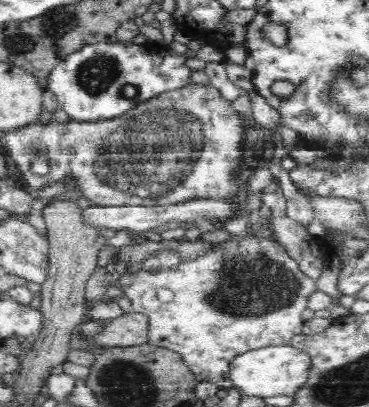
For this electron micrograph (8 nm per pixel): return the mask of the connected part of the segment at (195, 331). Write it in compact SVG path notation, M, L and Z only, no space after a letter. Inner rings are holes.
M272 218L269 220L261 220L263 223L263 228L261 230L248 230L254 237L237 237L236 235L231 235L230 240L218 245L217 249L205 252L200 258L196 258L196 260L182 262L182 264L174 270L158 269L150 272L135 269L134 273L126 273L119 280L120 288L123 289L125 296L131 300L132 312L140 312L150 317L150 343L180 354L182 359L184 359L185 364L190 368L190 371L196 375L198 382L210 381L213 382L213 384L216 384L218 388L228 390L233 387L232 379L230 377L231 364L238 358L238 356L268 346L283 346L290 344L292 338L296 338L296 336L299 336L303 331L305 321L302 320L302 312L306 310L308 297L318 291L318 288L316 287L316 279L308 276L301 269L299 262L295 258L292 258L282 245L273 241L274 236L272 236L269 229L264 225L267 221L272 222Z

